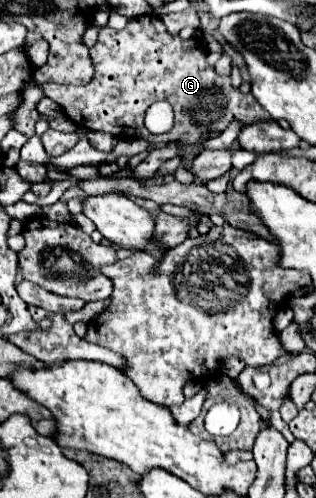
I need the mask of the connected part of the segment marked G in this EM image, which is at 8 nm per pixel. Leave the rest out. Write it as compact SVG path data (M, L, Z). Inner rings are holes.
M140 16L132 18L124 30L112 30L110 26L102 28L98 34L98 42L90 48L90 58L94 66L94 78L84 86L58 86L58 84L42 84L44 94L58 102L66 116L88 130L108 132L116 138L144 138L154 146L164 146L164 142L182 140L182 142L200 142L218 136L234 118L242 124L250 124L256 120L268 120L270 116L258 106L252 94L240 94L240 90L232 88L230 78L222 78L216 74L212 66L206 62L206 48L198 38L180 40L178 36L170 36L156 16ZM158 100L166 100L174 108L174 126L166 134L152 134L144 126L144 112Z

